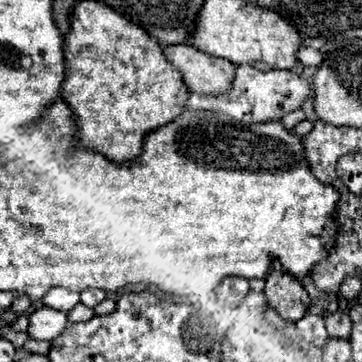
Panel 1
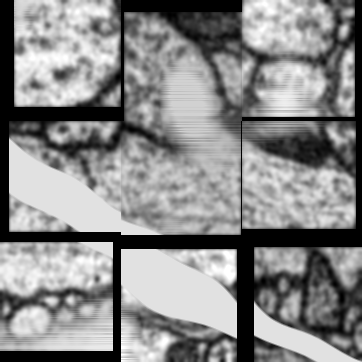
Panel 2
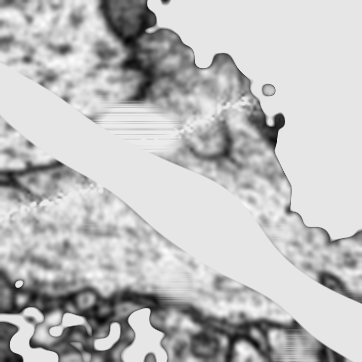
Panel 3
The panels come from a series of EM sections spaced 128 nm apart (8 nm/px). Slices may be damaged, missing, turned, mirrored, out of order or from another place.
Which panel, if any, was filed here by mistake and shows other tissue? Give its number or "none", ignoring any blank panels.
none

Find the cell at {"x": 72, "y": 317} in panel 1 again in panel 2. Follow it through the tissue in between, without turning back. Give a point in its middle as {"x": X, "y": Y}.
{"x": 64, "y": 316}

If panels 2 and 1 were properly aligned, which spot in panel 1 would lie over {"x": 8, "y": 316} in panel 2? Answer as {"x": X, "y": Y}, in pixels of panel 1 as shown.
{"x": 33, "y": 312}

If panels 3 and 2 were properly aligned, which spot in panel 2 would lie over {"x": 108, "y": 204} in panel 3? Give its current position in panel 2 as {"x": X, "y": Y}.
{"x": 129, "y": 165}

